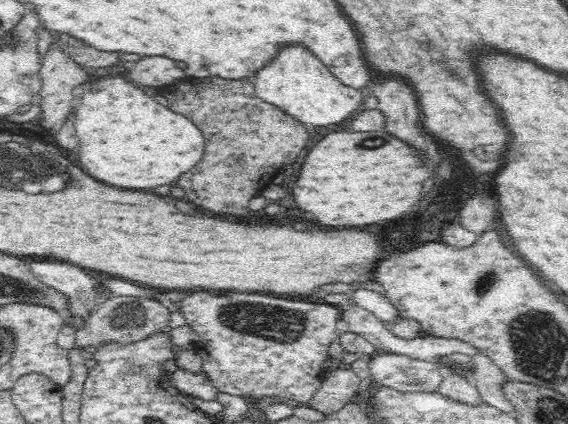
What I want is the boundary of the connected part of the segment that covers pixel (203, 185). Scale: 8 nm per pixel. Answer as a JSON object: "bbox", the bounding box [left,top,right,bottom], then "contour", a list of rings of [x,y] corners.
{"bbox":[163,77,307,215],"contour":[[[217,77],[189,79],[170,84],[163,91],[169,99],[169,109],[189,115],[205,135],[205,155],[191,173],[179,177],[179,187],[185,189],[187,199],[207,207],[215,213],[247,215],[249,199],[261,185],[269,183],[275,171],[295,163],[299,153],[307,147],[307,125],[301,125],[281,111],[269,107],[255,97],[253,83],[231,81]]]}

